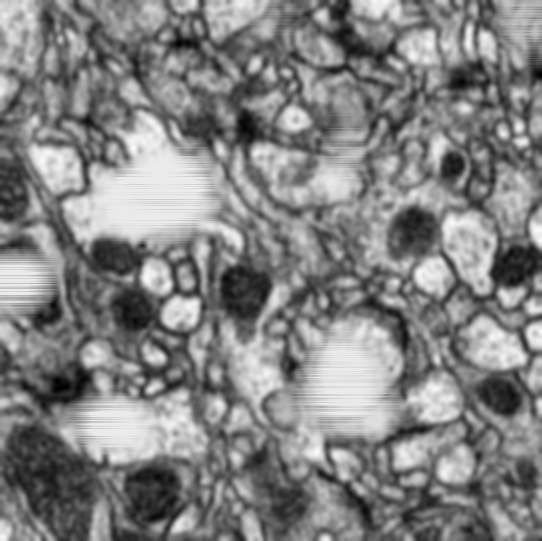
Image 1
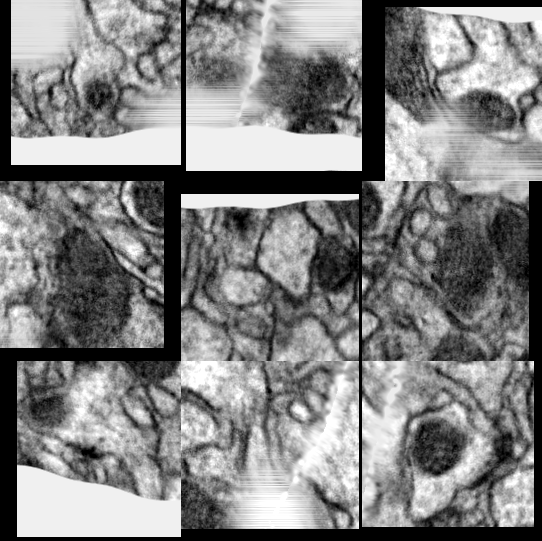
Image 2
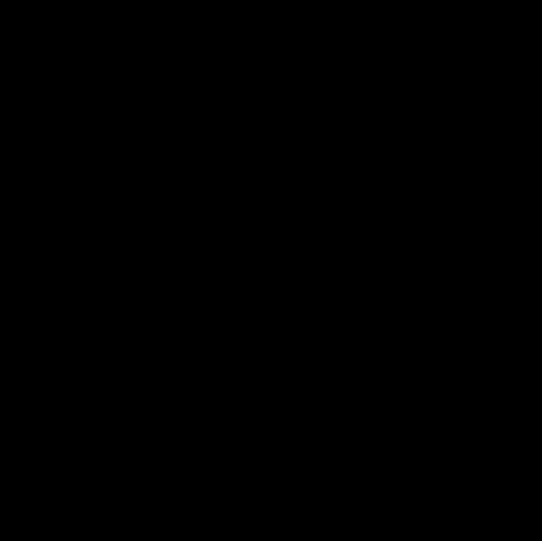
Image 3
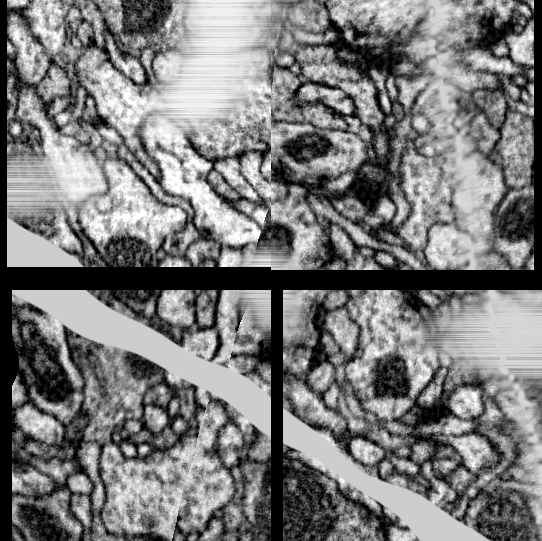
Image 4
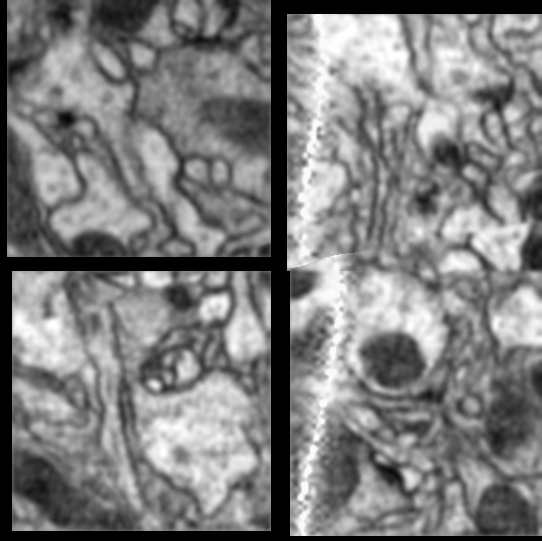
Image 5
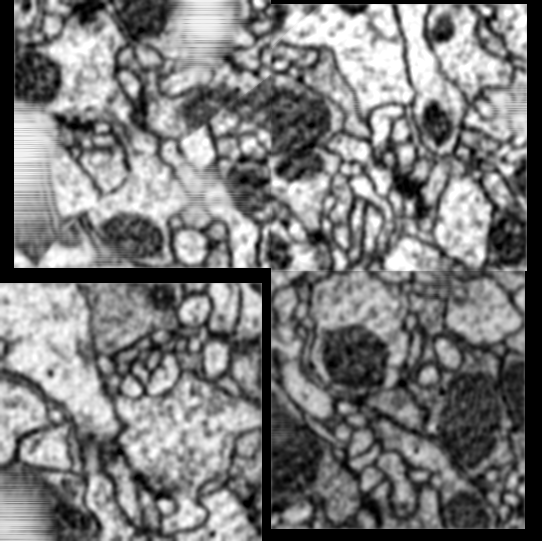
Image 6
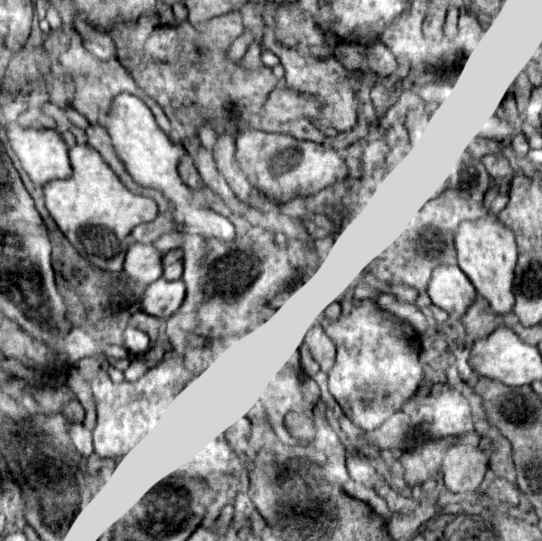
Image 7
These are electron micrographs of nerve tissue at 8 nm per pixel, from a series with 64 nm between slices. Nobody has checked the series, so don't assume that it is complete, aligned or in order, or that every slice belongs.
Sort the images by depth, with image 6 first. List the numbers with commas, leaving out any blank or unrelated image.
6, 2, 5, 4, 7, 1

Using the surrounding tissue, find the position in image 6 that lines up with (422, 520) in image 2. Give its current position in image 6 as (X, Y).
(250, 338)

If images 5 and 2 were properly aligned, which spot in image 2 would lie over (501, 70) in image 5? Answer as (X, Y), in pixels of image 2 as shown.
(157, 11)

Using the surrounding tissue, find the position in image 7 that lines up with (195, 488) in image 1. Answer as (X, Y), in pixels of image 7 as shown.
(215, 505)

